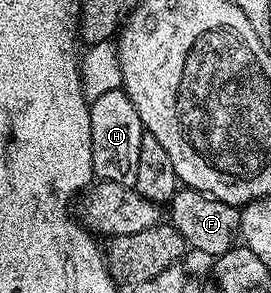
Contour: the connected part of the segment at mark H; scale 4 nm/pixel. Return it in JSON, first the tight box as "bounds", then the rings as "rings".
{"bounds":[89,88,143,188],"rings":[[[121,88],[95,98],[89,106],[91,114],[91,150],[93,170],[100,179],[119,182],[128,188],[134,187],[139,170],[139,150],[143,129],[141,119],[131,102],[131,98]]]}

